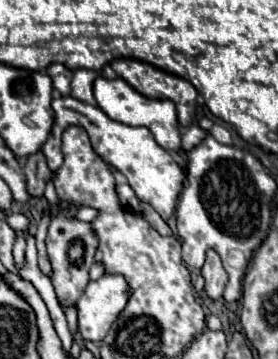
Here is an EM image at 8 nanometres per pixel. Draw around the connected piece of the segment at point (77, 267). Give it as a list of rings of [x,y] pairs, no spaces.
[[[58,212],[58,216],[52,218],[50,226],[48,226],[48,238],[46,238],[46,248],[48,248],[48,258],[52,264],[52,284],[58,296],[58,302],[62,308],[70,308],[76,306],[78,298],[82,296],[82,292],[86,290],[90,278],[88,278],[88,270],[94,264],[94,252],[96,252],[98,240],[90,228],[88,222],[80,222],[74,220],[70,216],[66,216],[64,212]]]

